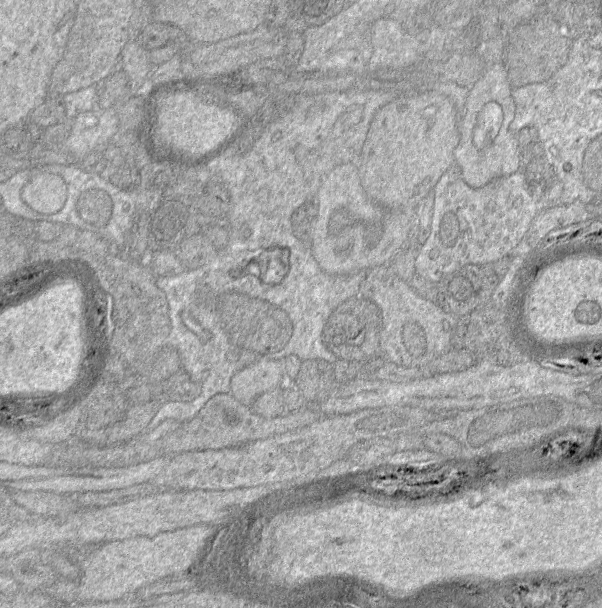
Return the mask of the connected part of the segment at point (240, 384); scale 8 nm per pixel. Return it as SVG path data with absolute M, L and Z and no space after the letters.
M261 360L232 376L230 394L241 404L250 407L259 395L282 387L286 382L282 360Z

